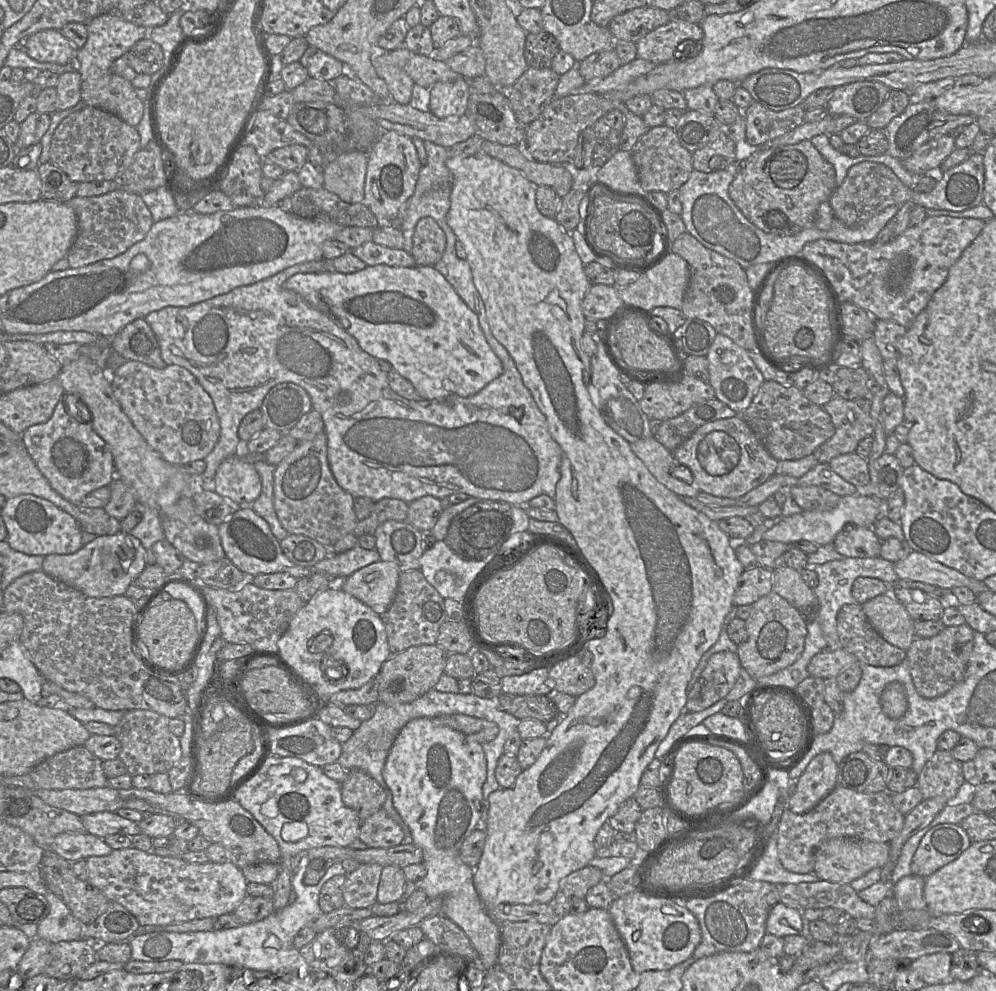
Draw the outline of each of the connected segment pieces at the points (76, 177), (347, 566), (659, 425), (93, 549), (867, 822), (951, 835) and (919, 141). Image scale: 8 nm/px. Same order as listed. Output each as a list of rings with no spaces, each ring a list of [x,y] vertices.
[[[85,106],[65,117],[54,131],[49,161],[62,169],[74,182],[113,180],[131,163],[140,149],[140,135],[114,114]]]
[[[356,545],[340,554],[332,554],[330,551],[329,556],[311,566],[311,574],[325,574],[330,579],[330,587],[341,587],[342,580],[352,573],[379,561],[381,557],[376,549],[367,550]]]
[[[710,399],[693,405],[681,415],[666,419],[650,419],[652,437],[669,451],[674,451],[698,427],[719,419],[731,418],[737,413],[718,399]]]
[[[118,532],[114,535],[97,536],[88,544],[72,554],[49,554],[44,557],[42,571],[50,577],[71,586],[83,594],[95,597],[113,597],[125,595],[128,587],[147,566],[146,551],[139,539],[128,532]]]
[[[836,786],[807,813],[795,814],[790,809],[783,812],[777,828],[778,857],[786,870],[809,874],[814,870],[815,852],[824,842],[833,838],[851,838],[889,843],[901,832],[904,820],[905,815],[896,809],[888,790],[861,793]]]
[[[938,824],[922,838],[911,862],[911,874],[927,878],[956,860],[971,841],[958,824]]]
[[[933,100],[910,103],[904,112],[894,117],[885,128],[888,134],[887,152],[900,161],[906,160],[931,139],[940,135],[951,134],[953,130],[960,126],[969,125],[975,122],[976,119],[976,117],[971,115],[953,115],[941,111],[936,107]]]

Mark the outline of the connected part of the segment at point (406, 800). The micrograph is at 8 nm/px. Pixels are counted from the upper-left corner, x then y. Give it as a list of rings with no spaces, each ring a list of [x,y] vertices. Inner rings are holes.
[[[421,717],[409,721],[397,734],[383,768],[383,778],[392,792],[393,805],[409,827],[413,844],[421,848],[426,876],[416,883],[428,898],[442,899],[444,916],[457,924],[478,952],[480,966],[489,970],[495,966],[501,944],[500,924],[486,911],[474,886],[474,868],[460,859],[463,841],[476,829],[482,815],[482,786],[487,777],[487,761],[483,745],[435,720]]]

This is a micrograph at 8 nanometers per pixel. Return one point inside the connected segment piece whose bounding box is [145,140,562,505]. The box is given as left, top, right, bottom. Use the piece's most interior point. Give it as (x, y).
(496, 444)

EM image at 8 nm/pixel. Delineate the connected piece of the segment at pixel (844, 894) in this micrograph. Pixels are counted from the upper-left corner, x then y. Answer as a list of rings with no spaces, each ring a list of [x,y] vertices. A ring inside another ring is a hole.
[[[819,880],[814,883],[783,884],[777,885],[780,903],[804,913],[808,909],[836,908],[845,911],[850,918],[857,920],[860,918],[875,919],[875,907],[863,901],[851,884],[835,883]]]

